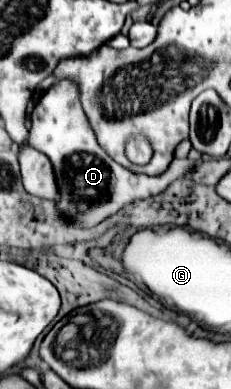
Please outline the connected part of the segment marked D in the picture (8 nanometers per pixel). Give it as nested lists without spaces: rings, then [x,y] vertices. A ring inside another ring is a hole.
[[[60,81],[60,85],[54,85],[54,89],[48,89],[36,103],[28,145],[52,161],[58,185],[56,211],[70,227],[78,229],[96,227],[104,219],[116,215],[124,205],[162,193],[172,181],[184,177],[194,167],[194,161],[190,159],[174,159],[162,175],[150,177],[132,173],[112,161],[112,157],[98,145],[84,117],[82,105],[76,97],[76,85],[68,85],[68,81]]]

